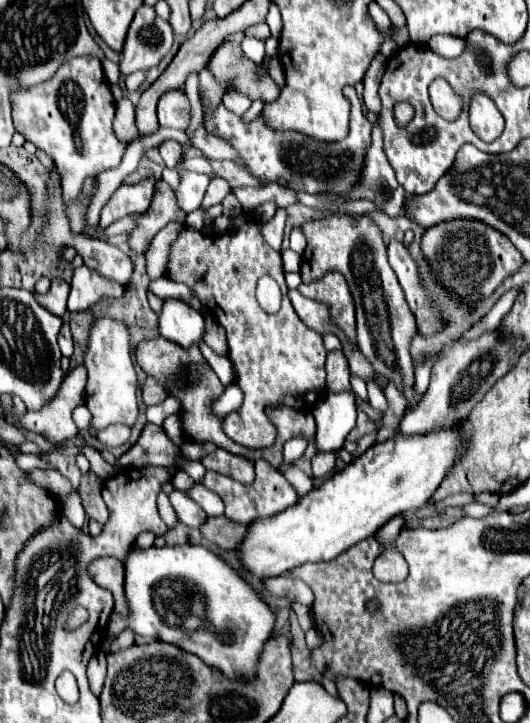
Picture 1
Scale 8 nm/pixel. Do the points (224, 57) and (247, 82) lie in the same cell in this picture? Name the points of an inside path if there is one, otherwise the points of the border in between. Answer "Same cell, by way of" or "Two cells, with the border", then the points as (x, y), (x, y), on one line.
Same cell, by way of (240, 65)

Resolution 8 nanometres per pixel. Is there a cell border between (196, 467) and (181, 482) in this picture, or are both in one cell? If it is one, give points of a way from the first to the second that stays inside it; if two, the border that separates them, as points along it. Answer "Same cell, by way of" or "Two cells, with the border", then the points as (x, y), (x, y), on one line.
Two cells, with the border (178, 469), (186, 471), (186, 473), (188, 473), (188, 475), (190, 475), (190, 477), (192, 477), (192, 479), (196, 482)

